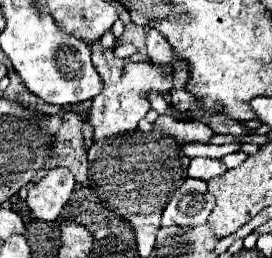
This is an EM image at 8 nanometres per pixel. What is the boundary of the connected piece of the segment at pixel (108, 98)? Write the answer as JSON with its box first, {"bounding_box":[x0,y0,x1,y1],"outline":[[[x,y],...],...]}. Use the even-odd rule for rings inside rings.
{"bounding_box":[86,42,172,140],"outline":[[[98,42],[92,46],[92,54],[94,54],[92,62],[100,72],[100,78],[104,84],[102,92],[92,100],[92,106],[86,118],[86,124],[92,124],[94,128],[94,140],[136,130],[138,122],[150,110],[146,94],[150,90],[156,90],[162,94],[172,88],[168,68],[158,68],[158,66],[152,66],[150,62],[124,62],[120,58],[114,58],[112,50],[102,50]]]}

